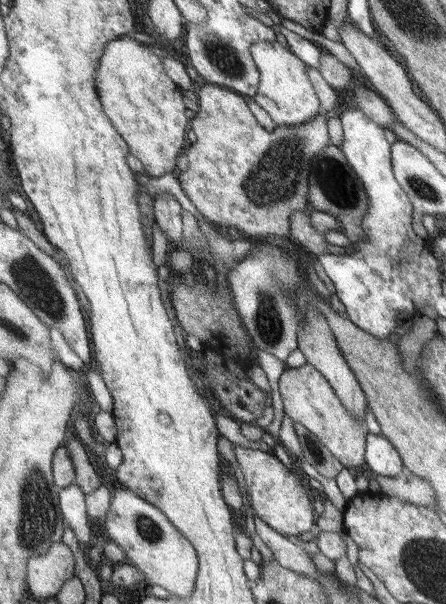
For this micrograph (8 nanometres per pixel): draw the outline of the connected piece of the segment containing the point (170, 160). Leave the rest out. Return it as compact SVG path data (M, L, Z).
M127 36L109 42L99 66L98 88L106 114L130 147L130 154L144 166L144 177L159 177L176 170L176 156L187 145L185 132L189 120L184 115L183 92L164 73L160 57L152 54L144 43Z

